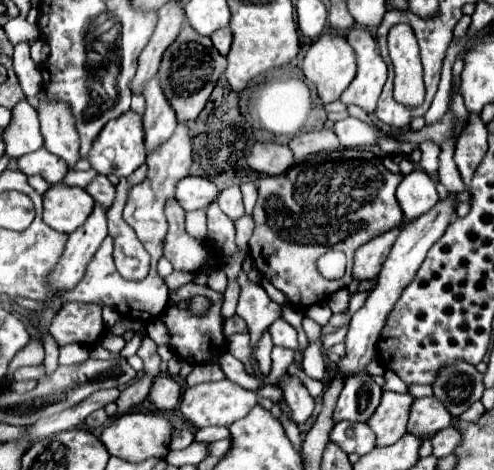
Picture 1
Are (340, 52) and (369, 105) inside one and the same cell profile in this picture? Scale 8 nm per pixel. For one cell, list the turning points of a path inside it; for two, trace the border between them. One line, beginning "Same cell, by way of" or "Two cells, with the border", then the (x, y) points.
Two cells, with the border (340, 99), (344, 90), (350, 86), (352, 80), (356, 77), (357, 72), (355, 52), (347, 41), (345, 34)

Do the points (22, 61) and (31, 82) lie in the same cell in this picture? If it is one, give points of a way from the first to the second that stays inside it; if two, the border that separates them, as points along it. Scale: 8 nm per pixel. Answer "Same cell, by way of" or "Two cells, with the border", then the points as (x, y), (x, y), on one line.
Same cell, by way of (23, 73)

